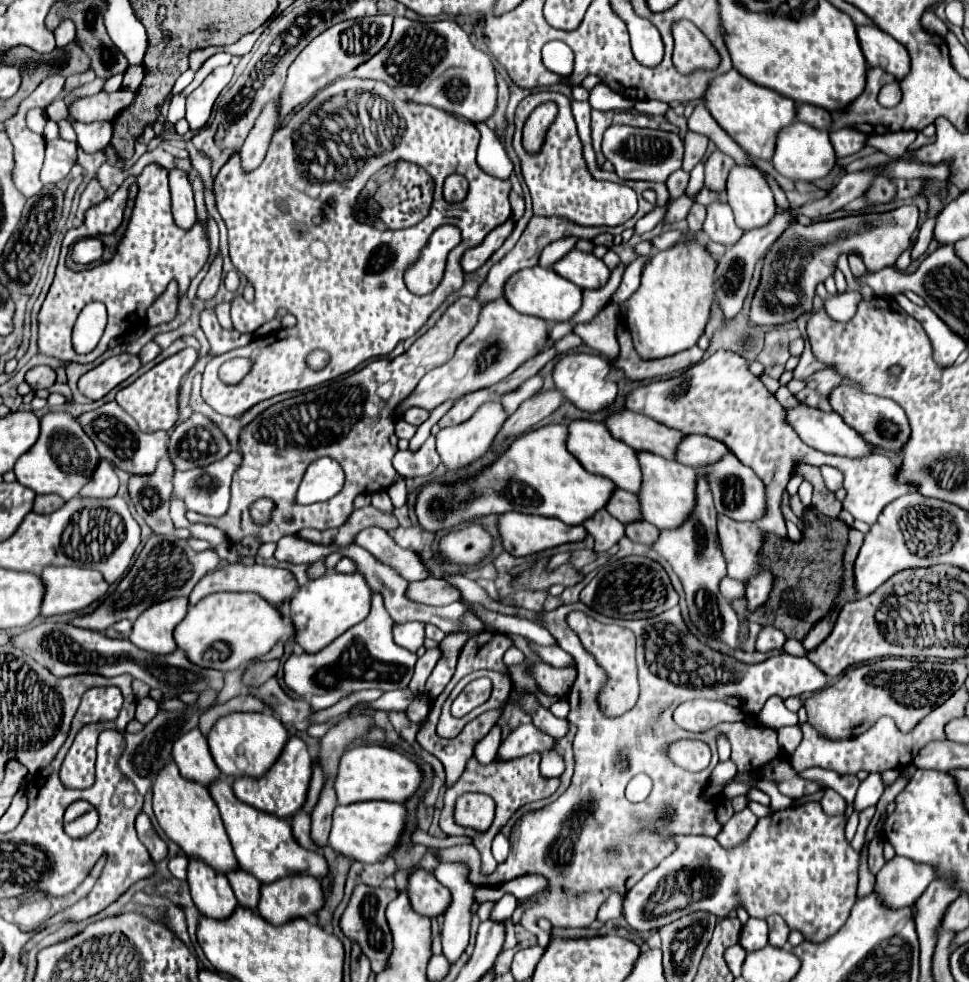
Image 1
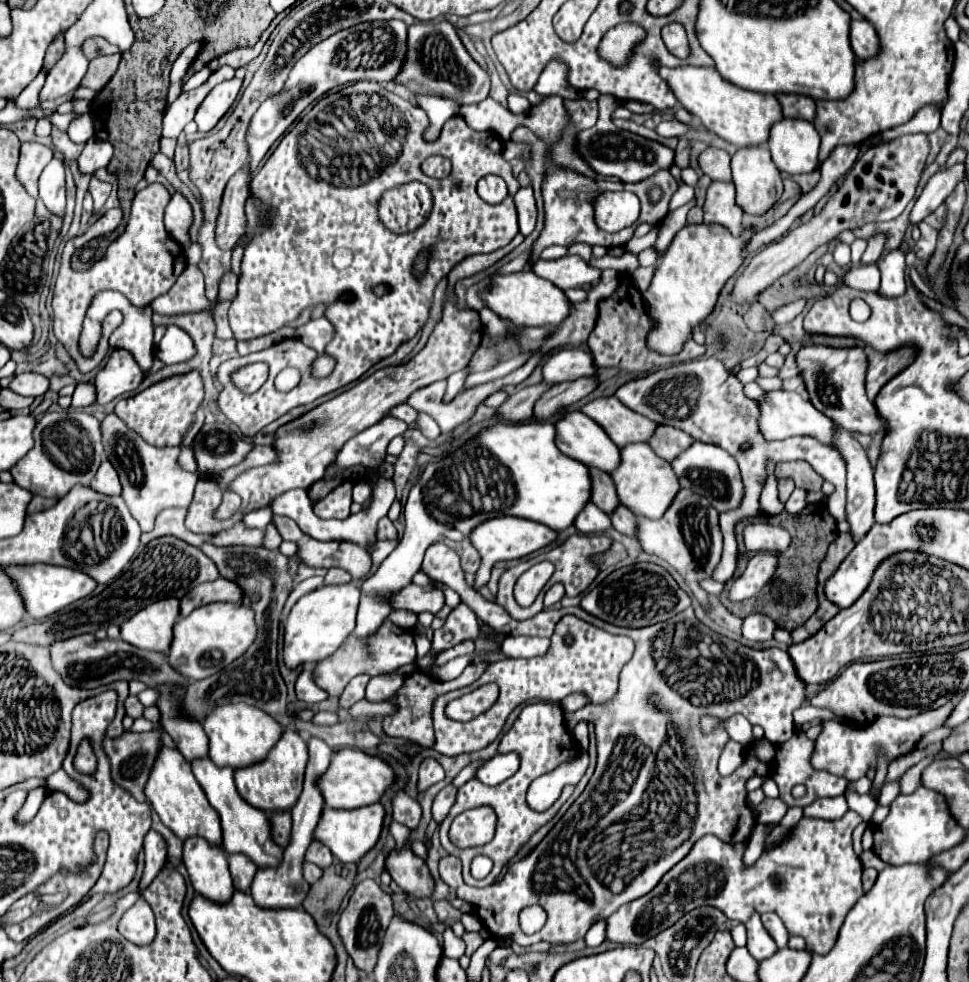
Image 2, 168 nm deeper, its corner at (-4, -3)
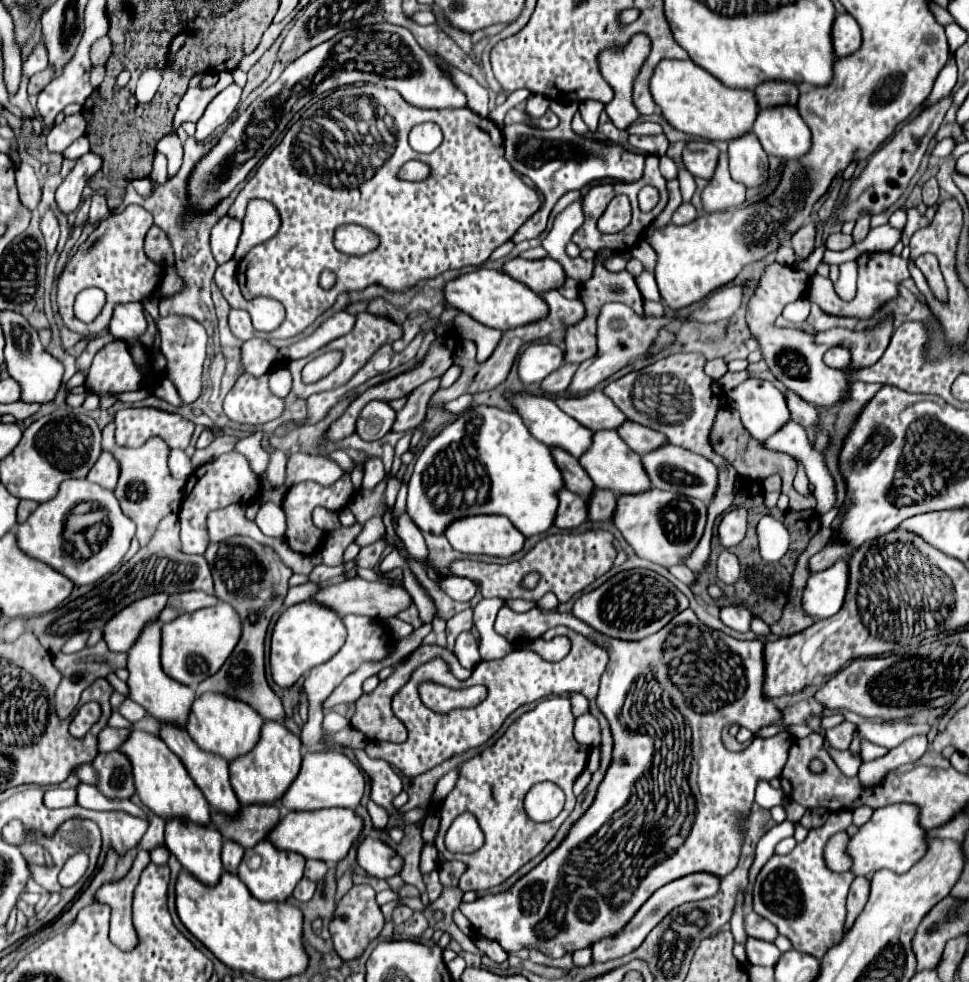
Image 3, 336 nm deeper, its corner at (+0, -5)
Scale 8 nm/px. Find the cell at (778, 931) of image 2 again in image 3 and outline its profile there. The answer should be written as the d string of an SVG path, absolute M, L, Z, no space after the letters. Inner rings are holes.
M755 912L745 914L745 932L747 932L747 936L753 936L753 938L765 940L765 942L773 942L777 938L777 928Z

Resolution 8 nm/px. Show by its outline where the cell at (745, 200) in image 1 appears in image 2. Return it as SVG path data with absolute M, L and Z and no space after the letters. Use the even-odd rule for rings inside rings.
M739 148L737 154L731 160L731 170L733 170L733 182L737 188L737 206L751 214L751 216L765 216L773 208L773 204L781 198L783 194L783 182L779 176L777 166L771 160L769 148Z

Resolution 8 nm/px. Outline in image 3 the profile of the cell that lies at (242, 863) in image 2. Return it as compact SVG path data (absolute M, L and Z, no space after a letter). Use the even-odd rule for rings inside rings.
M225 840L223 842L223 850L221 850L221 860L223 860L223 868L227 870L227 872L237 872L237 868L239 868L239 864L241 864L241 858L243 858L243 848L241 846L237 846L237 842L229 842L229 840Z

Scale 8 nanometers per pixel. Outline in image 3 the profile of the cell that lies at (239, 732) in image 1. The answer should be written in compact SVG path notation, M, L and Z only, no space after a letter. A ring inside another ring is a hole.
M201 694L191 704L185 724L191 738L203 750L219 754L225 760L233 760L241 754L247 754L259 740L263 718L251 706L245 706L245 702L237 702L235 698L229 698L225 694Z

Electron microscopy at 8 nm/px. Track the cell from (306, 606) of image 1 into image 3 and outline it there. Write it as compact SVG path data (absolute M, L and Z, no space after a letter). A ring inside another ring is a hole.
M301 602L287 608L275 622L271 634L269 668L273 682L281 688L291 688L301 676L305 676L317 664L327 662L345 642L345 626L337 614L315 602Z

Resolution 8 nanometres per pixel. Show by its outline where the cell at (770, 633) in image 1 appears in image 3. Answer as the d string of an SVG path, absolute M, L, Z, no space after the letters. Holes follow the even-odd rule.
M723 606L719 610L719 618L725 626L739 630L739 632L747 632L749 630L749 620L751 620L751 612L745 606Z

